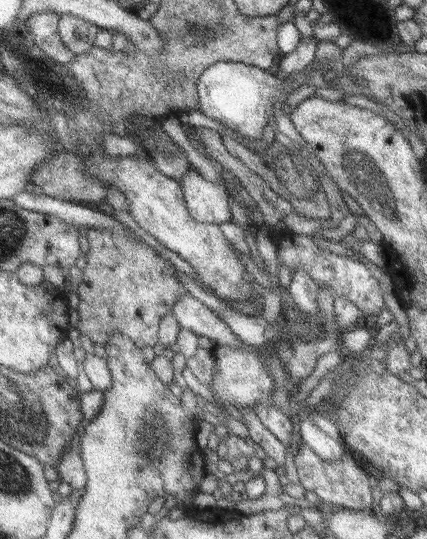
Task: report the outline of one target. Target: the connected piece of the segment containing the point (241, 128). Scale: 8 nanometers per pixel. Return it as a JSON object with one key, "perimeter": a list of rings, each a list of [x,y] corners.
{"perimeter":[[[228,61],[217,62],[206,67],[196,81],[198,110],[205,117],[215,119],[221,125],[225,125],[247,139],[259,139],[263,127],[267,124],[267,119],[273,113],[273,105],[277,101],[285,102],[289,93],[300,86],[289,80],[283,82],[267,70]]]}

